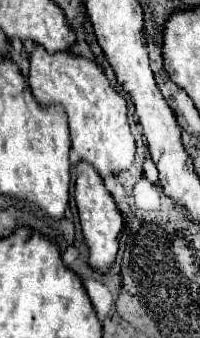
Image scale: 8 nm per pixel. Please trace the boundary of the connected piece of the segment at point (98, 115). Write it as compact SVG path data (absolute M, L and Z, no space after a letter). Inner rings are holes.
M34 45L30 53L28 83L40 105L62 105L72 135L72 163L86 161L96 167L102 177L128 169L134 161L134 137L128 125L128 103L110 85L104 71L90 59L70 51L48 53Z

